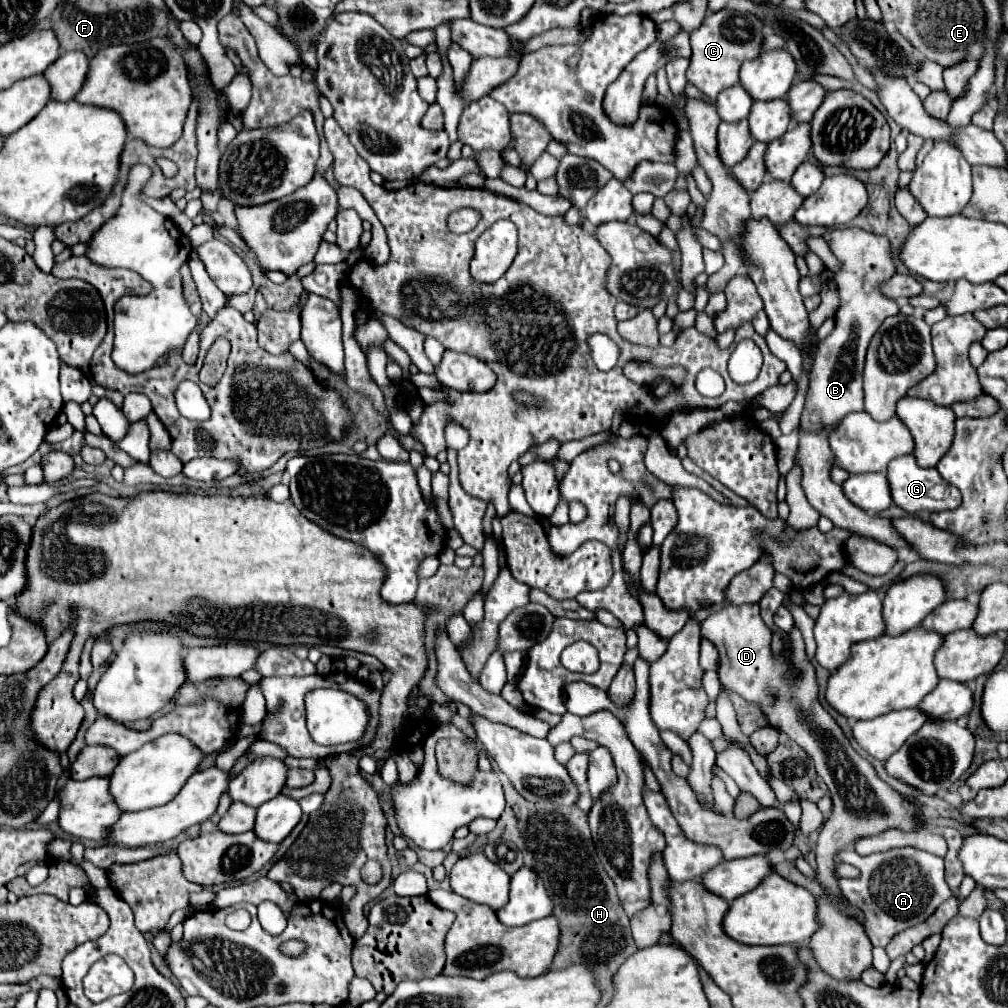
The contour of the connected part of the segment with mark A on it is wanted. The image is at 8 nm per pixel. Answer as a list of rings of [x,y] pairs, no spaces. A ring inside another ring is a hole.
[[[893,848],[889,852],[869,856],[857,856],[851,850],[847,854],[853,854],[853,858],[847,860],[861,870],[861,876],[855,880],[841,878],[839,886],[845,900],[849,904],[857,904],[857,908],[865,912],[865,932],[873,946],[887,946],[897,932],[923,922],[939,904],[953,896],[943,876],[943,858],[929,852],[915,848]],[[871,888],[875,888],[875,896],[871,894]]]

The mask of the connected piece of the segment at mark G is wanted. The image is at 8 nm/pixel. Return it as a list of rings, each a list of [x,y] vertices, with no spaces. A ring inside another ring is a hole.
[[[911,454],[907,456],[899,456],[895,460],[889,462],[887,466],[887,482],[889,482],[889,490],[891,490],[891,498],[893,502],[907,510],[907,512],[939,512],[939,510],[953,510],[961,504],[961,492],[957,492],[957,488],[953,488],[953,484],[945,482],[939,472],[935,468],[921,468],[917,466],[915,458]],[[939,490],[943,490],[943,494],[939,494]]]

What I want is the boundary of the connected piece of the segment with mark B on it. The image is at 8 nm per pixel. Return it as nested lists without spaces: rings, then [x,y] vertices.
[[[835,228],[835,230],[831,230],[831,234],[825,234],[825,240],[827,240],[829,248],[833,250],[833,254],[843,262],[843,268],[835,276],[839,294],[841,294],[841,306],[835,314],[835,330],[831,332],[831,336],[827,336],[825,340],[821,340],[817,344],[817,350],[813,356],[813,364],[809,370],[809,388],[805,394],[805,408],[801,412],[801,422],[799,422],[801,430],[823,430],[823,428],[839,424],[847,414],[863,410],[861,374],[863,374],[865,352],[867,352],[869,340],[873,338],[873,334],[877,332],[877,328],[881,326],[881,322],[887,316],[899,312],[895,302],[887,300],[879,292],[879,284],[895,274],[895,262],[889,256],[889,240],[885,236],[877,236],[877,234],[865,232],[861,228]]]

